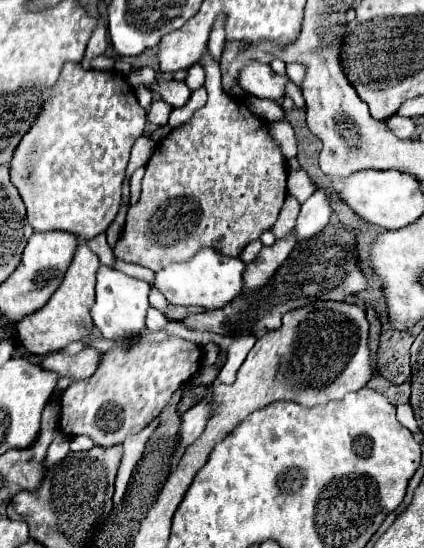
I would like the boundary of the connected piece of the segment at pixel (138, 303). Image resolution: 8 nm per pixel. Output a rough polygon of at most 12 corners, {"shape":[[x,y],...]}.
{"shape":[[102,264],[92,320],[104,338],[144,330],[150,284]]}

